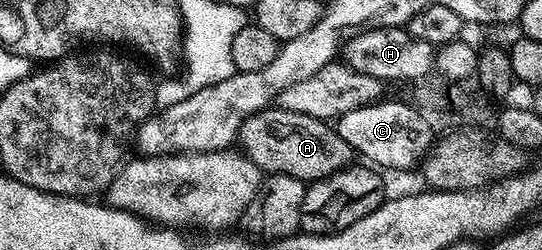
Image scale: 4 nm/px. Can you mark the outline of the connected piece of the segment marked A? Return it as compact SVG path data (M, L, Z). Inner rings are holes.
M278 107L254 113L240 127L237 141L264 174L293 175L293 179L301 179L304 183L340 173L357 157L355 149L349 147L349 143L345 143L345 139L341 139L338 131L328 122Z

